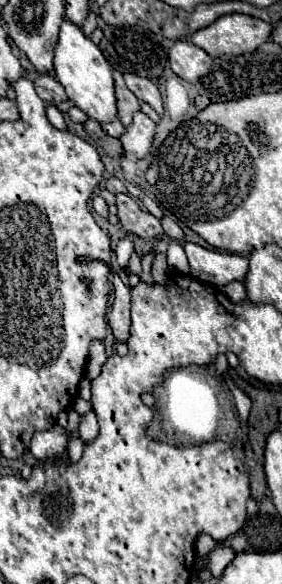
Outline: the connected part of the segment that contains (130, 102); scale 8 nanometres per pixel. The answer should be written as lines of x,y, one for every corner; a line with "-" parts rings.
113,72
115,78
115,90
117,90
117,106
119,106
119,120
129,126
133,120
133,114
141,108
139,100
135,98
135,94
125,86
123,82
123,74
121,72

